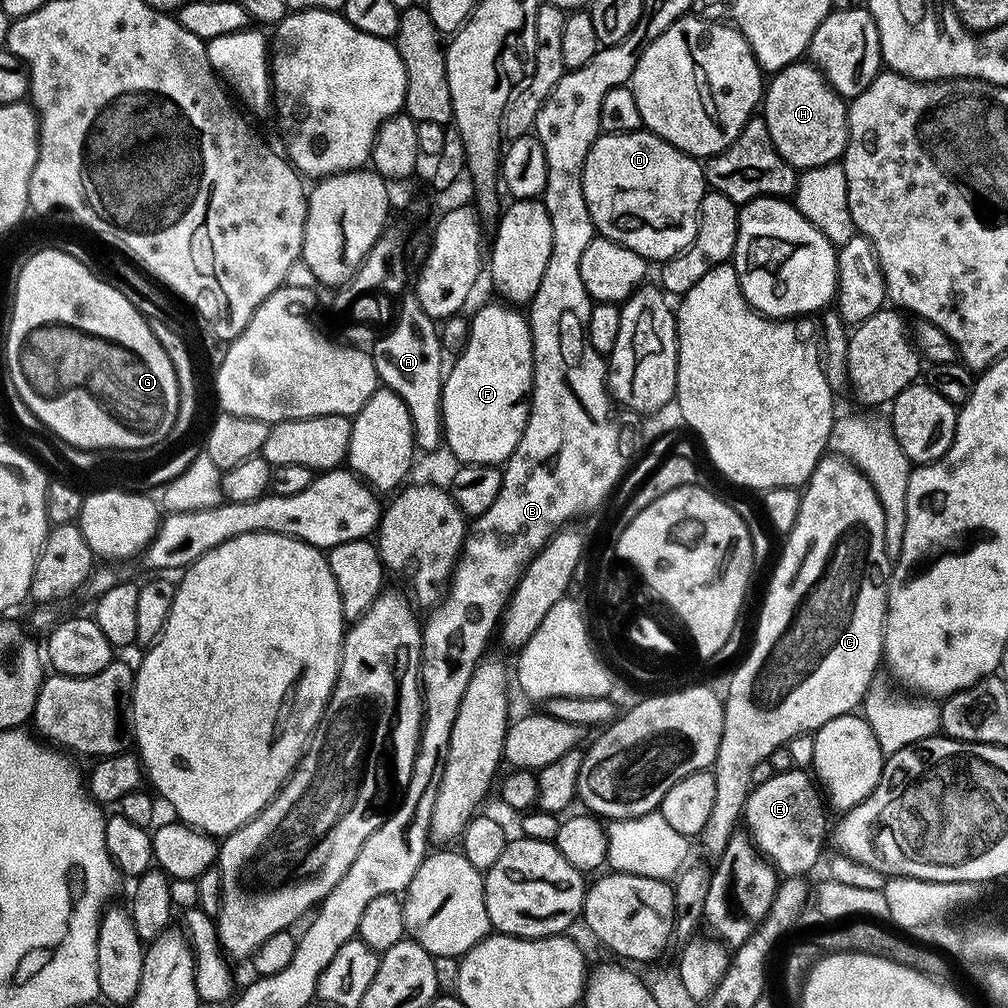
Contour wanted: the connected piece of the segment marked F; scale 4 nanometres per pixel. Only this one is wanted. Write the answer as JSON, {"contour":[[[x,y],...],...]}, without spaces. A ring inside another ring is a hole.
{"contour":[[[507,303],[484,304],[470,316],[468,344],[443,377],[443,439],[465,464],[503,465],[528,421],[532,391],[532,332],[523,311]]]}

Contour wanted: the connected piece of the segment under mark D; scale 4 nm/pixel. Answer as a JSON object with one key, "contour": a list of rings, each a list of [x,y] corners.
{"contour":[[[647,130],[617,136],[597,136],[584,163],[586,206],[597,233],[634,250],[634,254],[649,262],[666,261],[687,250],[690,242],[694,242],[694,234],[698,234],[700,203],[705,191],[706,181],[701,161],[670,146],[670,142]]]}

